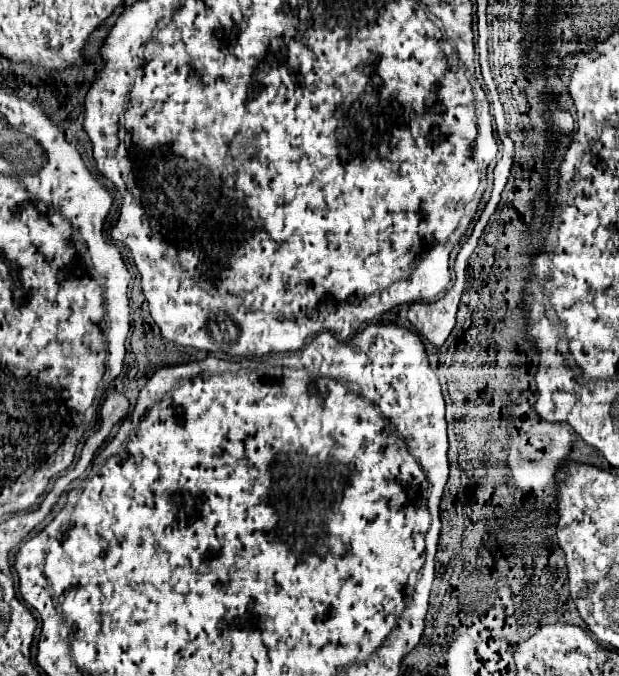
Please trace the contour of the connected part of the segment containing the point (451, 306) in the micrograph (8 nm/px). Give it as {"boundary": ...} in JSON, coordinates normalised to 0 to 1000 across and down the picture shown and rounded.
{"boundary":[[[745,371],[738,374],[738,383],[735,383],[735,419],[722,430],[722,436],[712,445],[706,442],[700,448],[667,448],[661,454],[661,466],[658,466],[664,481],[693,507],[700,507],[706,513],[712,513],[719,507],[729,487],[735,484],[738,451],[742,451],[742,442],[745,442],[745,433],[748,433],[748,425],[754,416],[754,410],[751,410],[754,395],[745,395],[745,401],[738,401],[738,389],[745,389]]]}

